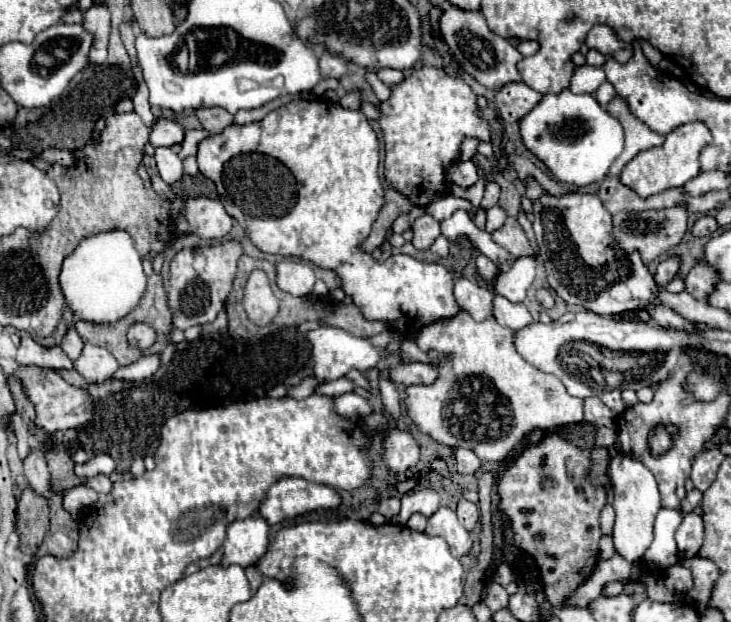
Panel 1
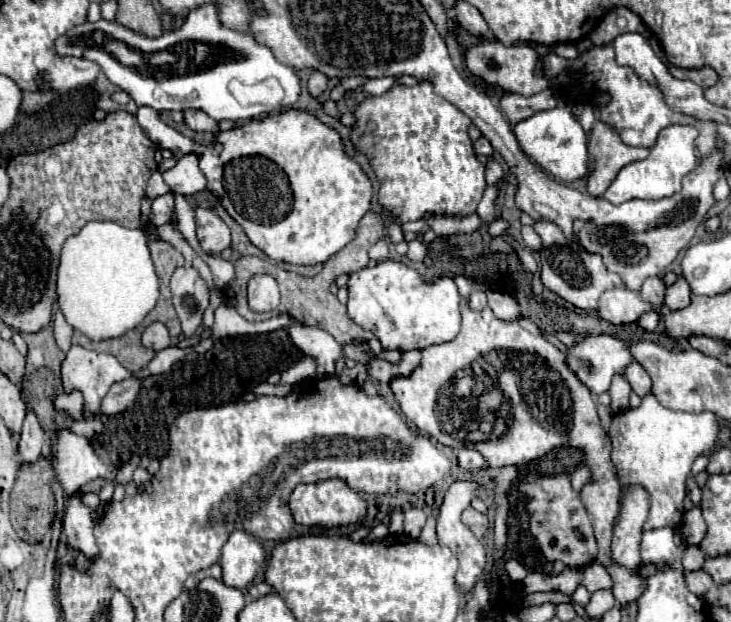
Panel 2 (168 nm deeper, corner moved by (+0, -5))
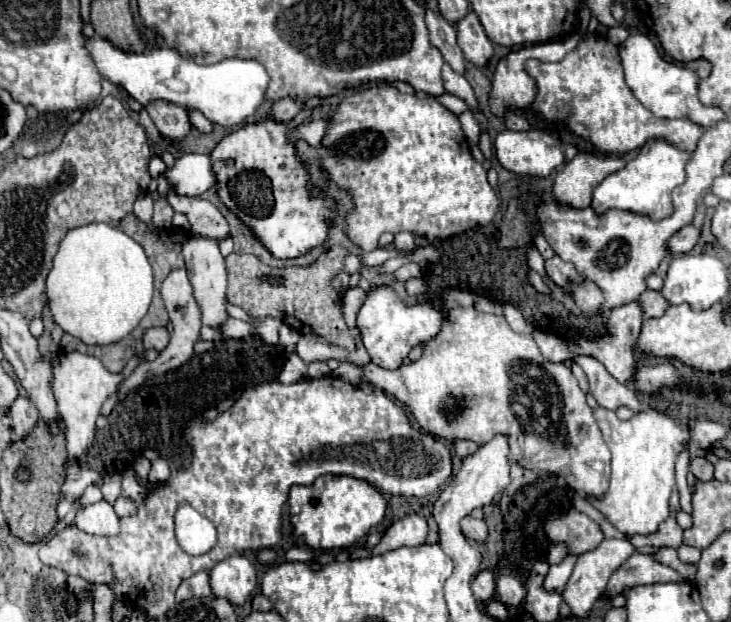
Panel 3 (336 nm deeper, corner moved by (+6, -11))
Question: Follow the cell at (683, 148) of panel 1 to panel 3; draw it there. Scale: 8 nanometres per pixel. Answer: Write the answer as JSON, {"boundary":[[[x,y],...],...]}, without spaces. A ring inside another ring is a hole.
{"boundary":[[[660,138],[648,140],[638,150],[638,154],[628,160],[624,170],[610,174],[604,182],[600,182],[596,186],[592,208],[596,212],[606,212],[610,208],[642,212],[642,214],[650,216],[652,220],[662,220],[662,218],[670,216],[674,212],[670,192],[686,180],[684,166],[686,166],[688,158],[690,158],[690,154],[686,150],[680,150],[678,146],[674,146],[666,140],[660,140]]]}

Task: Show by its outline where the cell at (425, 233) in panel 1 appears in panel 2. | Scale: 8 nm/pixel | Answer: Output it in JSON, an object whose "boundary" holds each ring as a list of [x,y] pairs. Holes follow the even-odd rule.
{"boundary":[[[418,236],[412,242],[408,242],[408,254],[406,256],[412,262],[422,262],[426,258],[426,252],[428,252],[428,248],[426,248],[426,244],[422,244],[422,236]]]}

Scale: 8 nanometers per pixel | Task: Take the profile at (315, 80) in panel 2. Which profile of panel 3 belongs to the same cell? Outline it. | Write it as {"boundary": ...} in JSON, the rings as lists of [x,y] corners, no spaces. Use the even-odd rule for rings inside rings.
{"boundary":[[[284,98],[274,104],[270,118],[278,120],[278,122],[290,122],[302,110],[302,106],[304,106],[304,102],[298,98]]]}

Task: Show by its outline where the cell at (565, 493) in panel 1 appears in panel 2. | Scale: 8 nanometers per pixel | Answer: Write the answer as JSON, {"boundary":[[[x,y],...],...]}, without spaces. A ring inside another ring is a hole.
{"boundary":[[[558,474],[558,476],[528,476],[520,484],[520,492],[528,494],[528,506],[530,512],[530,534],[538,540],[538,546],[546,560],[550,562],[564,562],[568,566],[588,566],[596,560],[596,538],[592,532],[592,520],[580,500],[580,494],[572,490],[570,476]]]}

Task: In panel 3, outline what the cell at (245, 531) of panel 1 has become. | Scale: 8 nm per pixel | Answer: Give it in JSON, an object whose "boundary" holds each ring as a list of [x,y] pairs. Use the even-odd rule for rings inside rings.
{"boundary":[[[234,554],[234,556],[214,564],[214,568],[210,570],[210,586],[212,586],[214,596],[226,598],[232,604],[242,606],[246,602],[246,598],[252,594],[252,590],[256,588],[256,568],[244,554]]]}

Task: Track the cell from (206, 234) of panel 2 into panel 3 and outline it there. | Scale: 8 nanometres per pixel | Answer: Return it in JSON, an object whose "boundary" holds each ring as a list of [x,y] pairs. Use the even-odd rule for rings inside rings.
{"boundary":[[[192,234],[182,242],[182,254],[186,260],[186,270],[188,270],[192,288],[194,288],[194,296],[202,308],[202,324],[216,328],[228,318],[226,314],[226,268],[224,268],[224,258],[220,254],[218,242],[208,236]]]}

